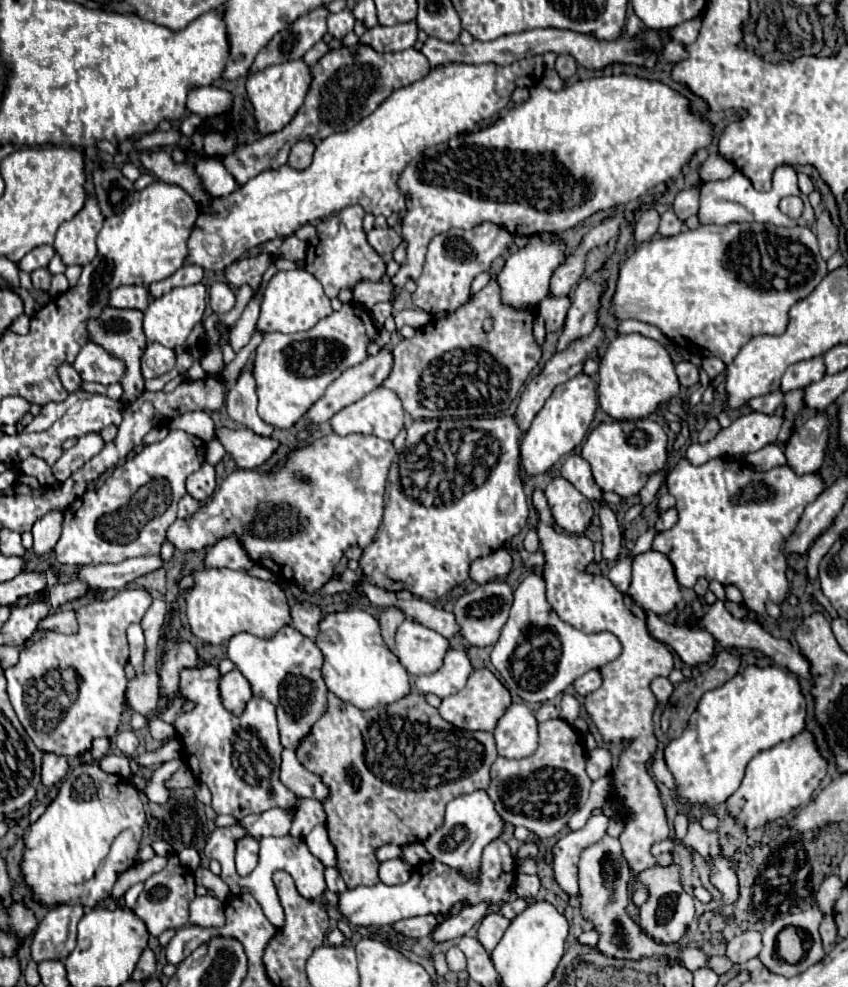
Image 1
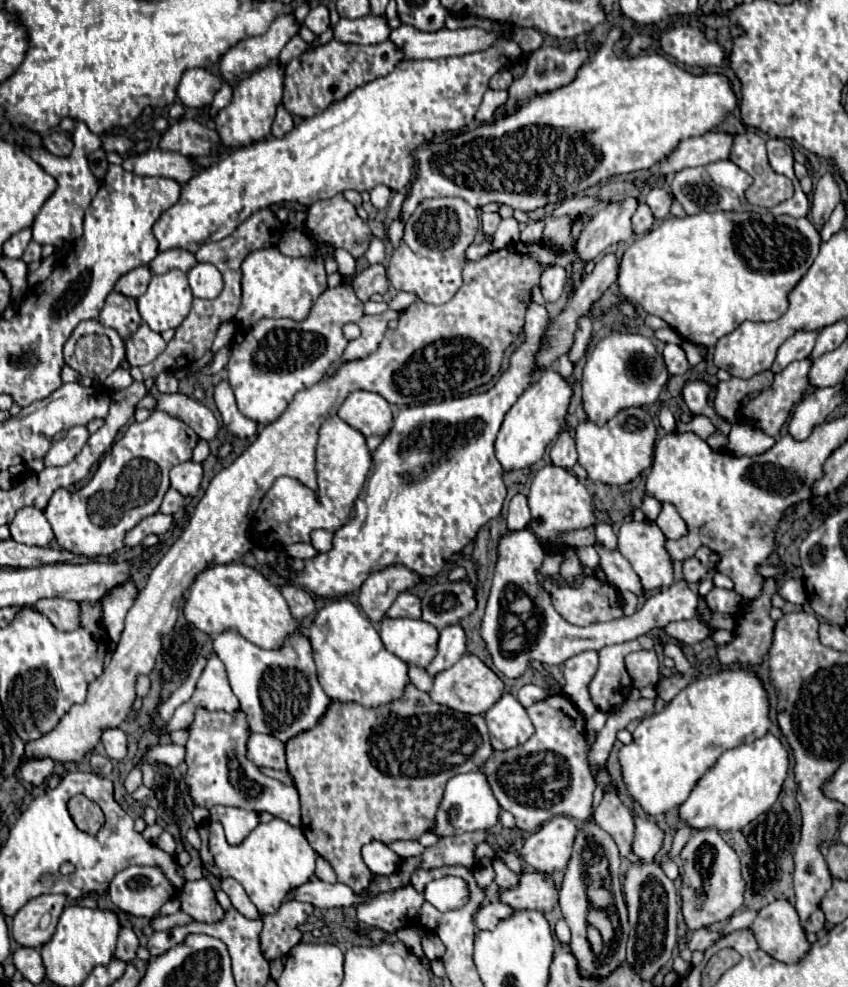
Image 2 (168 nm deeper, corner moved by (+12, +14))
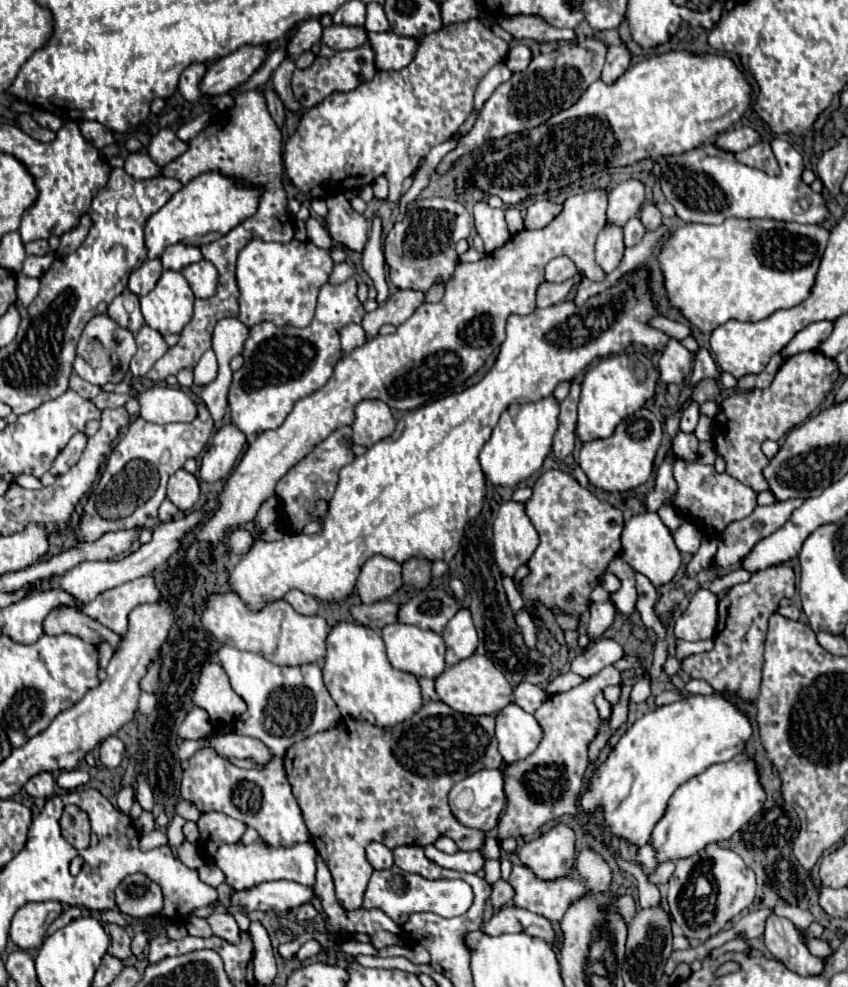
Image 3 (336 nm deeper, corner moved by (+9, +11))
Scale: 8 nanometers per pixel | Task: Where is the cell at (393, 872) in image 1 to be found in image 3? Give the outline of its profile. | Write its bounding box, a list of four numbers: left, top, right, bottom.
[367,842,393,870]

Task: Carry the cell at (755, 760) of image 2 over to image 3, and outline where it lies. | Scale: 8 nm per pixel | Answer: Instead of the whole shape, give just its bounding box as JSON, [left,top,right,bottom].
[651,754,766,862]

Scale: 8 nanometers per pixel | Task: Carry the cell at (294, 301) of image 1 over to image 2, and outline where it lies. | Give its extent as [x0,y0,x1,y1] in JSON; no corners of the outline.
[236,247,326,327]

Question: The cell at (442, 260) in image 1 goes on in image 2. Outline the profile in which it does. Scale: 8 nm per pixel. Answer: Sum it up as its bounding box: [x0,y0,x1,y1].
[386,197,478,303]

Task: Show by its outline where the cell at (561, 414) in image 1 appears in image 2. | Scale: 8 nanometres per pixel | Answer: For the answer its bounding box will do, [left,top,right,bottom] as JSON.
[494,369,572,471]

